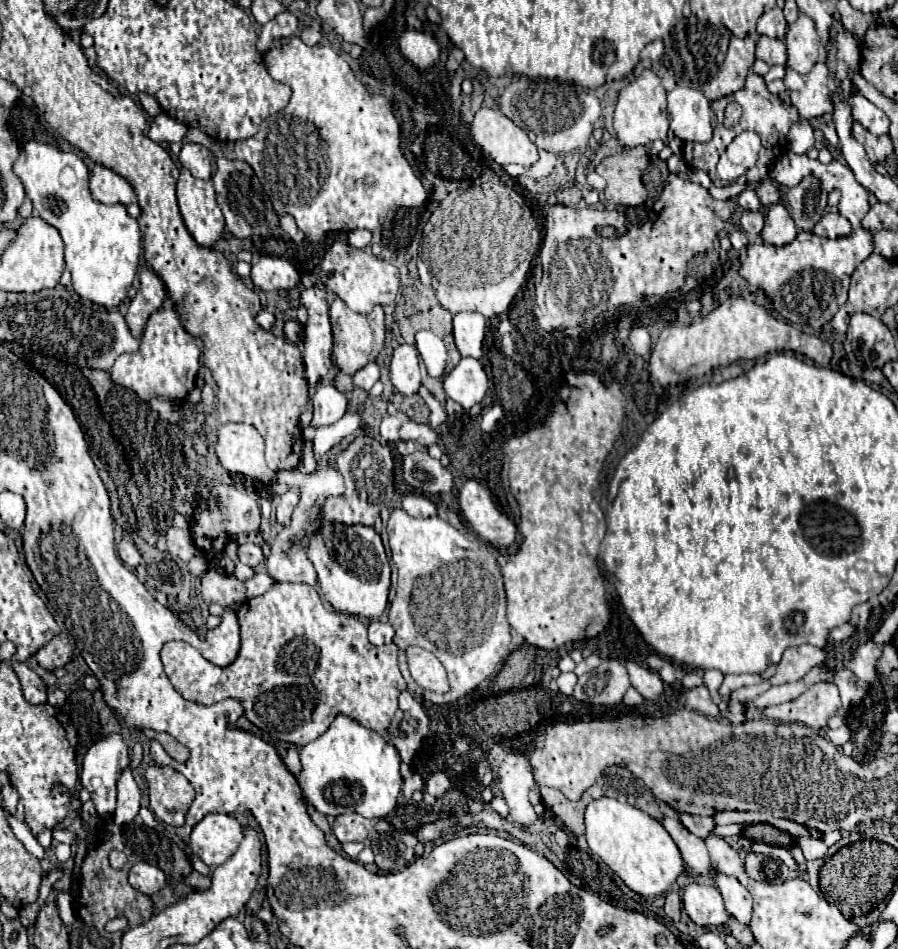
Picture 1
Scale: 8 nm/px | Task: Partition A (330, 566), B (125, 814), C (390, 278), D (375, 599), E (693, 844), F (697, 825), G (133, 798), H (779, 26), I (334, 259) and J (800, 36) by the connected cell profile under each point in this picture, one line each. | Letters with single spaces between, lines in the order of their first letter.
A D
B G
C I
E
F
H
J

